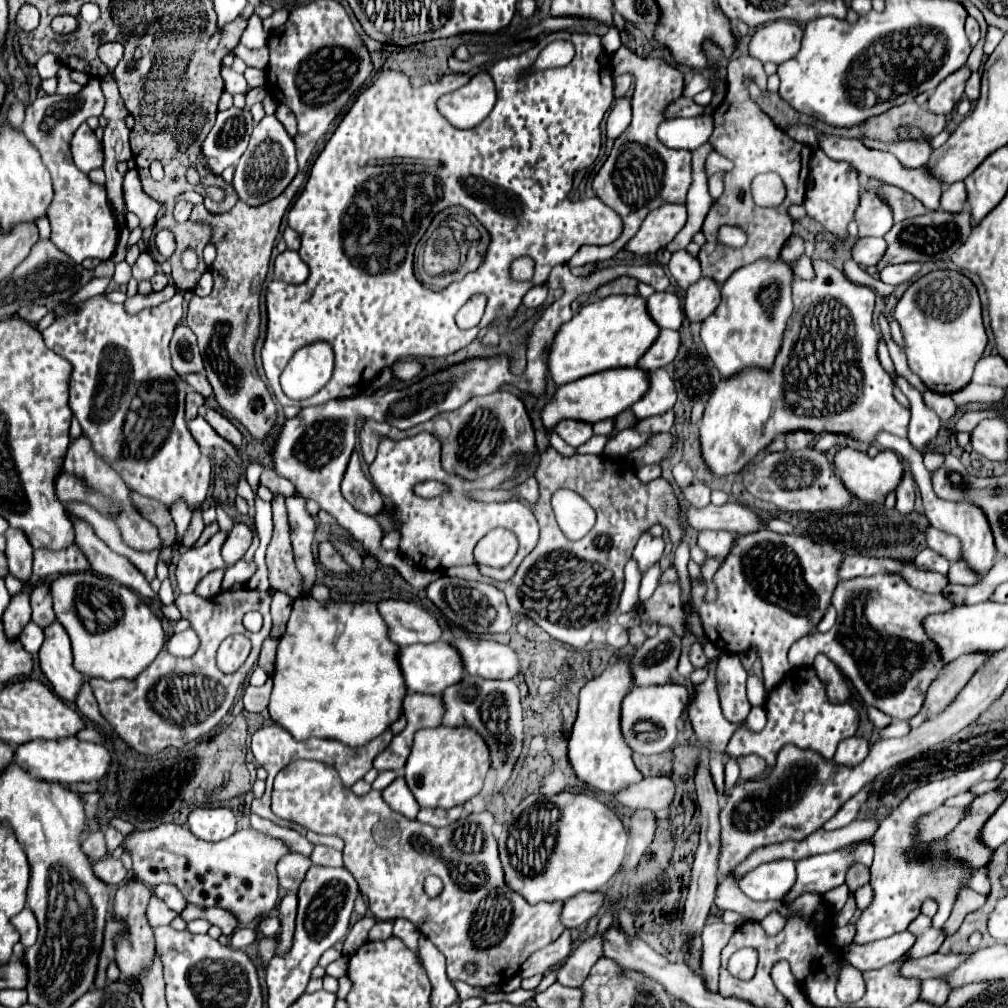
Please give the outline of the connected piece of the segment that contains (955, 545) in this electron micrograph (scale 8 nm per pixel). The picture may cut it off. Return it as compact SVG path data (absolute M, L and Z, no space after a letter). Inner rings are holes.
M928 528L926 530L926 542L928 542L928 548L936 550L944 558L948 558L950 562L962 560L962 552L960 552L962 544L956 536L942 532L942 530L936 530L936 528Z

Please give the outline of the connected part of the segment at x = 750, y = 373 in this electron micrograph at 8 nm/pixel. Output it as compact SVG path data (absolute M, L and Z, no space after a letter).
M818 258L812 262L812 266L812 280L794 278L792 282L794 312L788 320L774 368L768 372L762 368L744 368L744 372L738 372L732 380L720 380L706 404L704 416L700 420L700 442L702 456L716 476L740 472L774 438L784 436L784 432L796 432L800 428L812 434L842 434L866 446L876 442L878 432L890 432L894 436L906 438L910 410L898 404L892 396L892 380L878 360L878 334L872 322L876 300L874 290L850 282L842 270L826 260Z

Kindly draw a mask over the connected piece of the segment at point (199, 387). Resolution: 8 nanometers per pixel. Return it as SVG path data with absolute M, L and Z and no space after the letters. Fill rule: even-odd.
M200 372L200 374L190 374L186 380L188 380L188 384L190 384L196 392L200 392L202 396L206 396L206 398L212 396L212 386L210 386L210 382L206 380L206 374L202 374L202 372Z

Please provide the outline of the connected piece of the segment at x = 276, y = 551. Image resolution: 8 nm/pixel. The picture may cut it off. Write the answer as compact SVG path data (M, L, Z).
M274 494L272 516L274 516L274 530L266 550L266 566L270 574L270 584L274 590L286 592L290 598L298 598L300 572L296 572L296 564L292 556L288 510L286 510L282 494Z

